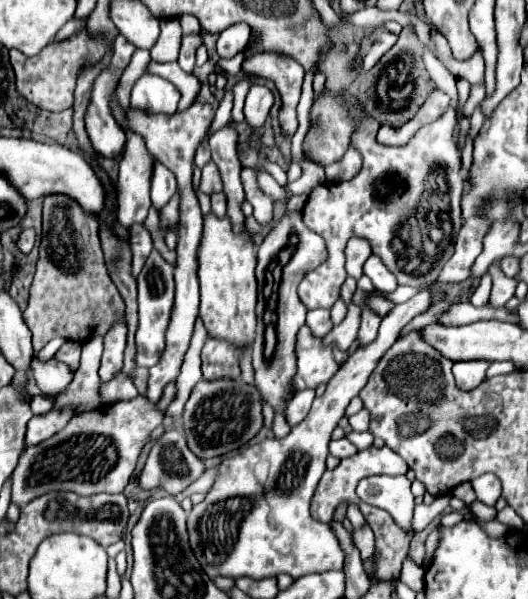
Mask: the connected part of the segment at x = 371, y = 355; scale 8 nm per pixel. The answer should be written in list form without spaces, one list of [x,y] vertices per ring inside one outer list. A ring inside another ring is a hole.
[[[422,291],[408,299],[402,305],[396,305],[392,313],[388,313],[382,319],[382,325],[378,329],[378,337],[370,343],[360,347],[352,353],[352,357],[338,369],[338,373],[330,379],[326,393],[322,397],[316,397],[312,403],[310,413],[306,419],[292,427],[292,431],[284,439],[264,439],[242,453],[234,457],[226,457],[220,463],[220,473],[216,477],[214,487],[208,491],[206,499],[200,505],[194,505],[194,509],[188,515],[188,533],[190,533],[190,545],[202,565],[202,569],[210,575],[226,575],[232,579],[238,577],[252,577],[252,579],[264,579],[274,577],[278,573],[288,573],[292,579],[304,577],[308,573],[324,573],[330,569],[342,569],[346,553],[342,553],[342,547],[338,545],[338,537],[334,537],[334,531],[330,525],[324,525],[310,515],[310,499],[314,495],[314,489],[326,469],[326,457],[328,457],[328,443],[332,437],[334,427],[344,417],[344,409],[348,407],[350,399],[360,393],[360,389],[366,385],[370,373],[376,369],[380,357],[394,345],[396,335],[420,313],[424,313],[430,307],[430,293]]]

